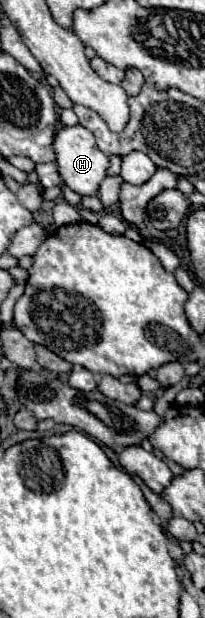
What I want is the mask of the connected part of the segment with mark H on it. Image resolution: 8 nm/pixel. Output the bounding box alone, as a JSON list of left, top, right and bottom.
[52,125,108,195]

